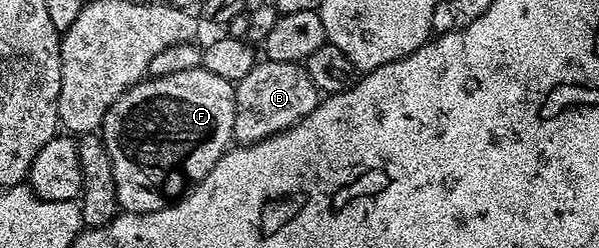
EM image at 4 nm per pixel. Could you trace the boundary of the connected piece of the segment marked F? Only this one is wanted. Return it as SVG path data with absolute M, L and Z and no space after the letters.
M202 65L171 76L146 77L136 82L111 104L101 121L100 135L113 161L117 205L130 214L155 212L170 205L190 189L191 184L202 182L233 142L235 124L236 85L209 72Z

